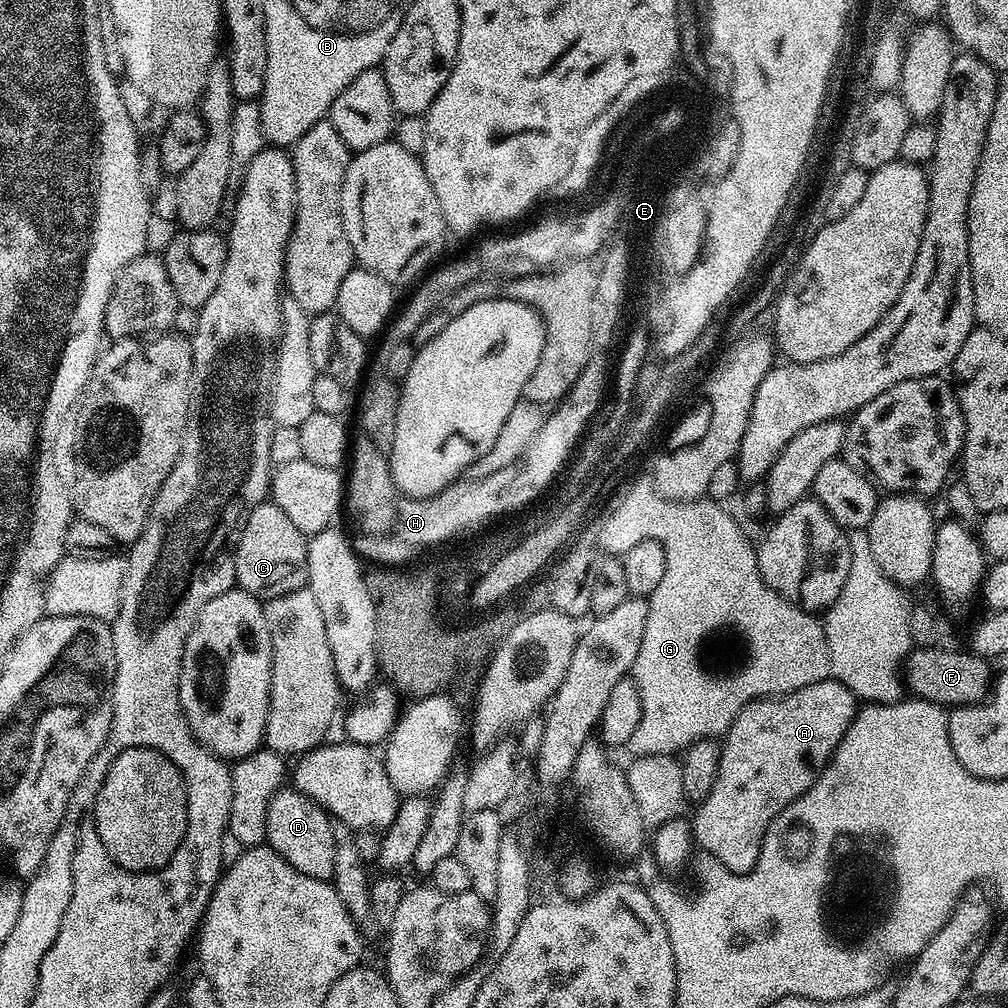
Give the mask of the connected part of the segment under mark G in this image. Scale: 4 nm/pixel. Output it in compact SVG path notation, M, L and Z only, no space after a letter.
M651 479L640 480L620 501L616 509L609 514L601 526L604 536L612 536L616 528L624 528L628 538L647 538L662 542L662 550L666 550L666 570L662 573L662 583L647 597L648 613L646 614L646 634L642 634L642 646L638 650L638 658L634 662L631 675L634 677L640 697L642 698L642 718L627 744L627 751L632 751L633 757L638 756L670 756L686 750L694 742L709 738L723 737L734 722L734 718L752 700L769 696L786 696L794 690L802 690L814 682L822 682L830 676L830 658L826 646L826 634L823 623L813 613L805 612L797 604L791 604L785 596L780 596L762 578L758 570L758 558L754 544L748 541L746 533L740 529L740 524L727 512L723 503L711 498L699 500L668 500L656 491Z

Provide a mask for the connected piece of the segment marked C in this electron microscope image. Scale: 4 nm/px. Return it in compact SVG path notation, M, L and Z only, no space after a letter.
M265 502L250 510L232 557L239 591L249 592L261 601L273 600L307 585L308 540L274 503Z

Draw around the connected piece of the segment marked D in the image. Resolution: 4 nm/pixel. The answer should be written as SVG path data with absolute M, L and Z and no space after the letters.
M284 786L273 794L266 810L266 844L302 874L331 881L334 874L334 834L327 812L295 787Z

